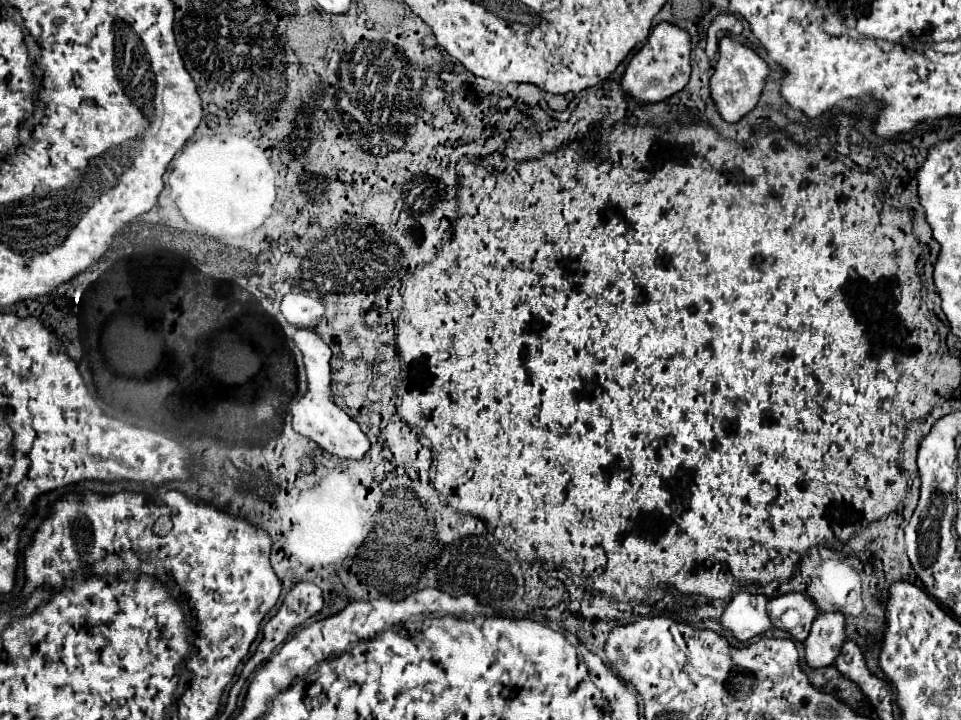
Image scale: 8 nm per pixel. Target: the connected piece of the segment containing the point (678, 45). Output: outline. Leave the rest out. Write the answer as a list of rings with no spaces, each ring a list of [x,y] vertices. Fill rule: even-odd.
[[[660,22],[652,28],[650,36],[642,44],[640,50],[634,52],[630,58],[622,78],[620,88],[622,92],[632,98],[638,106],[654,104],[668,100],[672,94],[684,90],[691,75],[690,65],[690,36],[686,30],[680,30],[668,22]]]

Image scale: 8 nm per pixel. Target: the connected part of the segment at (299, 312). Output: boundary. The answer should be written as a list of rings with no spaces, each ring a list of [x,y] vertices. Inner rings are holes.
[[[286,294],[280,304],[280,312],[294,326],[314,328],[324,314],[324,304],[306,294]]]

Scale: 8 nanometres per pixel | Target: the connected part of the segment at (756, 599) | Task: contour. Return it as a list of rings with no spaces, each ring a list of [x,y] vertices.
[[[740,592],[726,604],[720,624],[730,630],[738,642],[750,640],[772,628],[772,622],[768,622],[766,604],[768,598],[762,594]]]

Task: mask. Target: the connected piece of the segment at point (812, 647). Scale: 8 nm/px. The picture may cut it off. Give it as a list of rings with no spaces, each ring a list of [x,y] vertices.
[[[818,614],[812,622],[810,634],[804,640],[804,662],[810,668],[830,666],[844,644],[844,616],[842,614]]]

